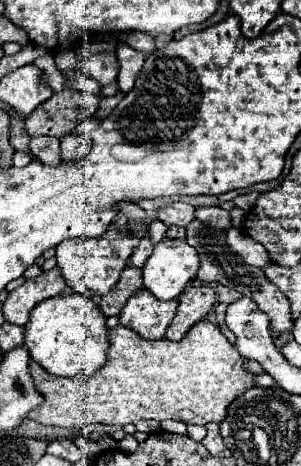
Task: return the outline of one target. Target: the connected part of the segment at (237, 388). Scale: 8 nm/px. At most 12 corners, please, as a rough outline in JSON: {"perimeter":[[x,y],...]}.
{"perimeter":[[207,318],[109,330],[107,364],[29,362],[49,426],[223,422],[255,374]]}

